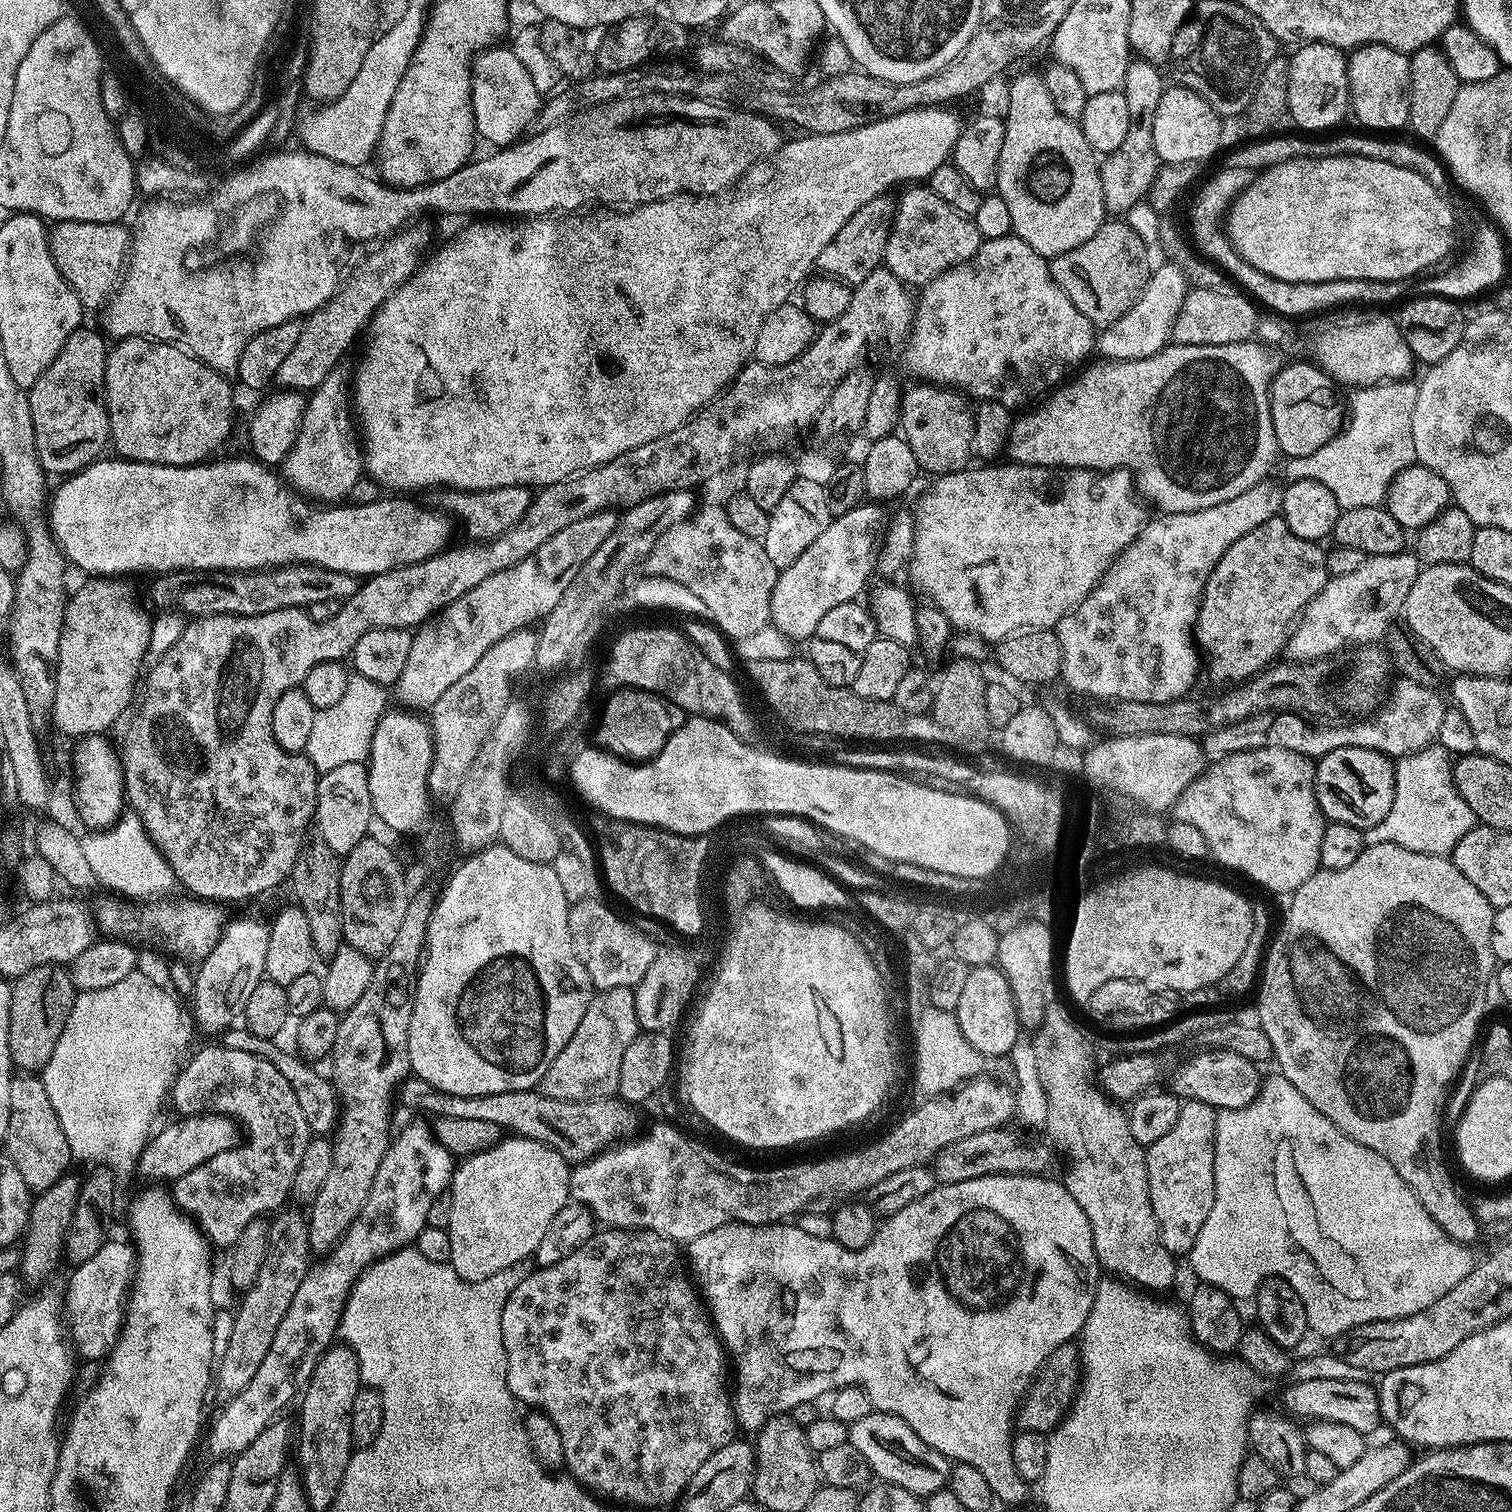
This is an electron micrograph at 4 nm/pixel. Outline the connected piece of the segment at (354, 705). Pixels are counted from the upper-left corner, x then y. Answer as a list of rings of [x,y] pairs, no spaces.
[[[352,674],[346,682],[342,698],[338,698],[334,706],[326,706],[316,711],[304,752],[308,761],[316,767],[317,773],[323,774],[335,770],[337,766],[347,766],[349,762],[364,764],[367,761],[374,730],[386,711],[384,692],[385,685],[370,682],[370,678],[365,676]]]

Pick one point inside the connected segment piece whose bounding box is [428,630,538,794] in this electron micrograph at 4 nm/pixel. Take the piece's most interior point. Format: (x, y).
(461, 720)

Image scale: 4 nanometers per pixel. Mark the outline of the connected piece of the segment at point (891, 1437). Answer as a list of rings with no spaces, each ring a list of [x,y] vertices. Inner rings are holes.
[[[873,1410],[866,1418],[848,1425],[848,1443],[866,1458],[872,1468],[873,1477],[879,1478],[885,1484],[902,1486],[921,1498],[933,1496],[935,1492],[945,1491],[949,1483],[950,1461],[940,1453],[935,1452],[902,1418],[891,1416],[885,1412]]]

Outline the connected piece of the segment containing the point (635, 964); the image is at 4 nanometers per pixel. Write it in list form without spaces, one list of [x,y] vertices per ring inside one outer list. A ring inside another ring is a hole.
[[[596,899],[577,900],[568,909],[574,954],[578,954],[582,966],[586,966],[593,989],[602,992],[615,988],[635,989],[636,984],[642,982],[646,970],[650,970],[650,962],[654,962],[658,945],[646,933],[627,924],[618,913],[611,912],[602,901]]]

